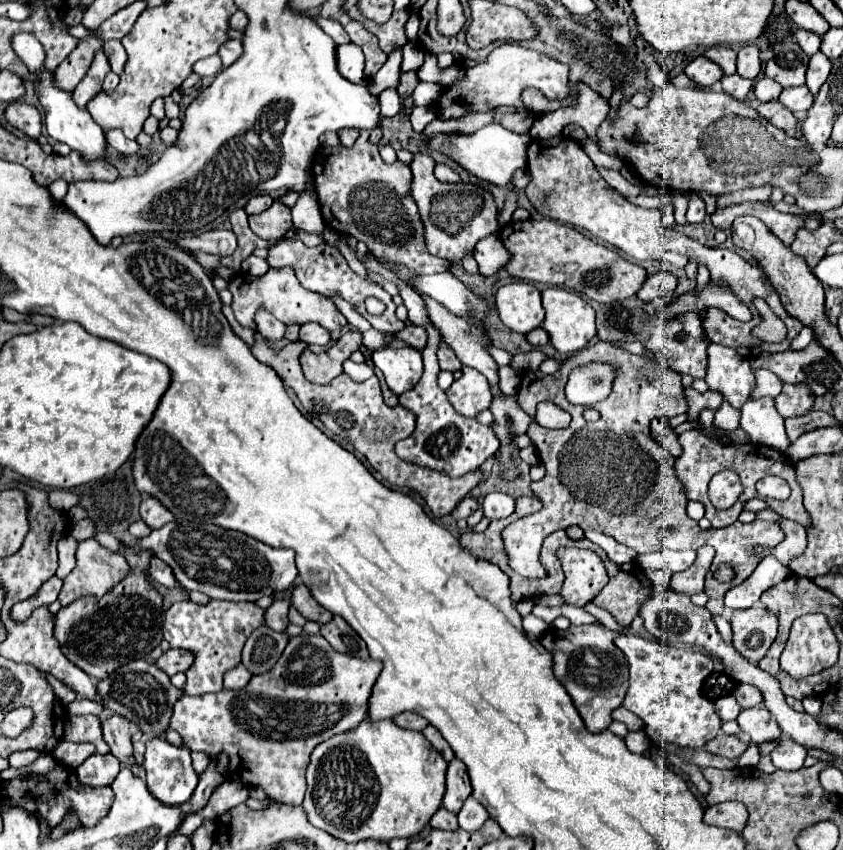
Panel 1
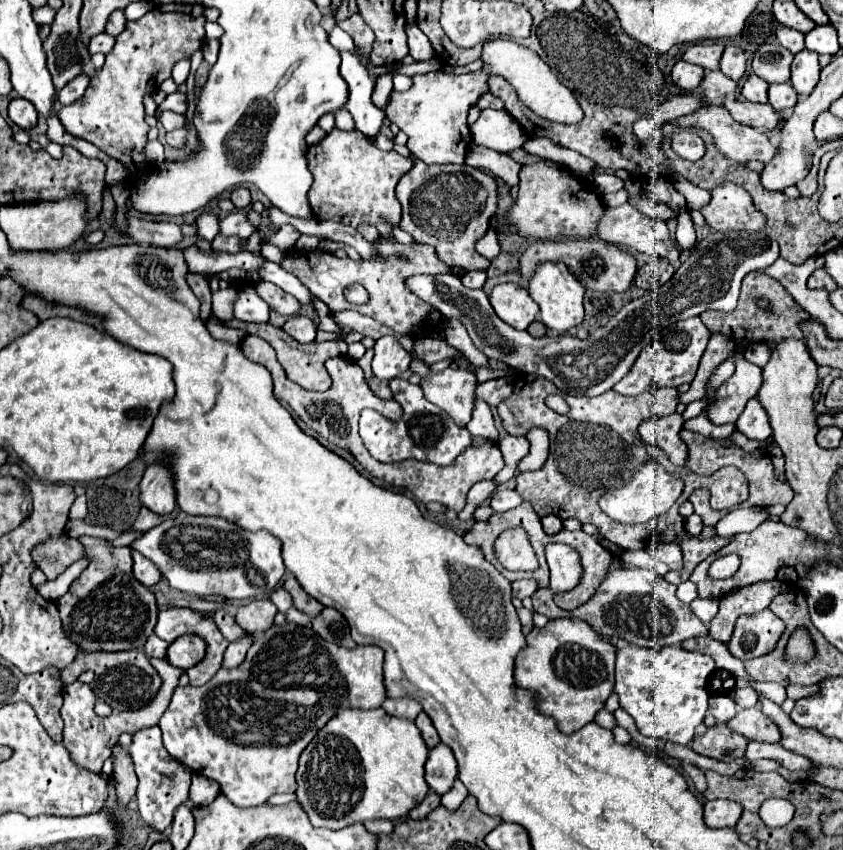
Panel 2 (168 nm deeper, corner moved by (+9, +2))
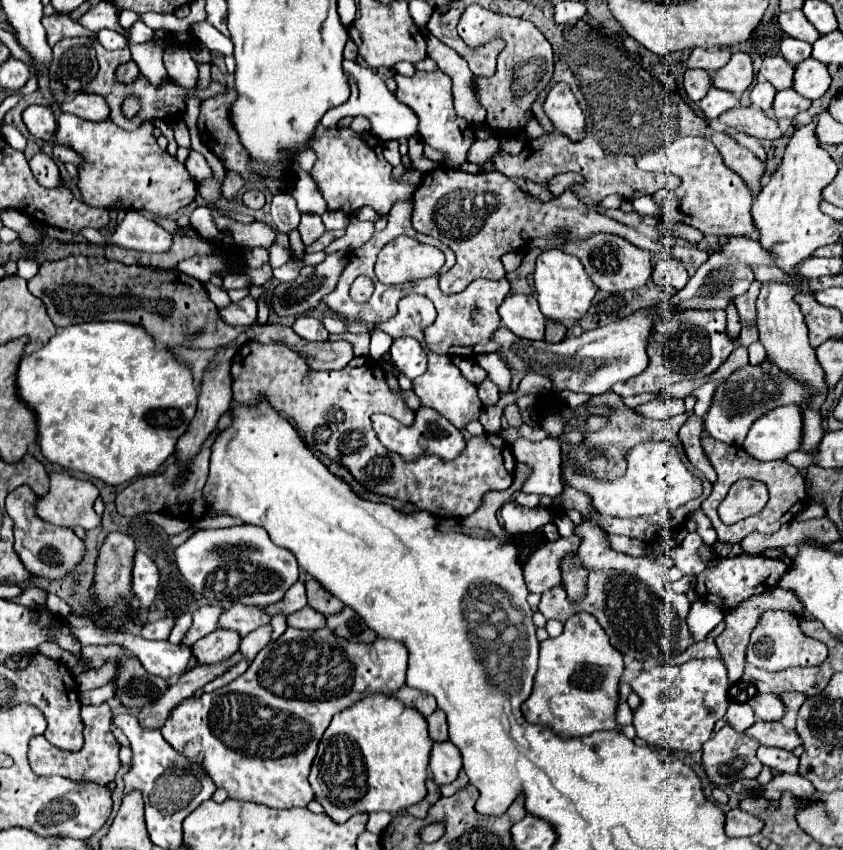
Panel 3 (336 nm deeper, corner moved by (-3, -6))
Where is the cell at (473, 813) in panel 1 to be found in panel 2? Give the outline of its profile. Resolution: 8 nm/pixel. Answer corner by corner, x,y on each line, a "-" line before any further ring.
456,779
454,785
452,785
452,789
442,795
442,805
444,805
446,809
458,809
466,795
468,795
468,791
466,791
464,783
460,783
460,779

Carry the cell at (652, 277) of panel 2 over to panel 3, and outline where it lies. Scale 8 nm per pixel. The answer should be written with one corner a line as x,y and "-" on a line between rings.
660,259
656,265
654,265
654,273
652,273
652,281
654,285
662,287
664,291
668,289
674,289
674,291
680,291
686,281
688,281
688,273
686,269
682,267
682,263
678,263
676,259

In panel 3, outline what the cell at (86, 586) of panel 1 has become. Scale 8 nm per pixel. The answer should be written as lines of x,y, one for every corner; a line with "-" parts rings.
28,485
16,487
6,497
6,511
14,521
16,553
20,555
28,571
32,571
34,575
44,577
44,579
64,579
84,559
84,541
78,539
70,527
52,525
40,519
36,515
36,503
38,503
38,495

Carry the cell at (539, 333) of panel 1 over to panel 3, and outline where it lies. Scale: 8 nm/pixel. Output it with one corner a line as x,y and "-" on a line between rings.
548,321
546,323
546,337
544,337
544,341
558,343
560,339
564,339
564,335
566,335
566,327
562,323
556,323
556,321

